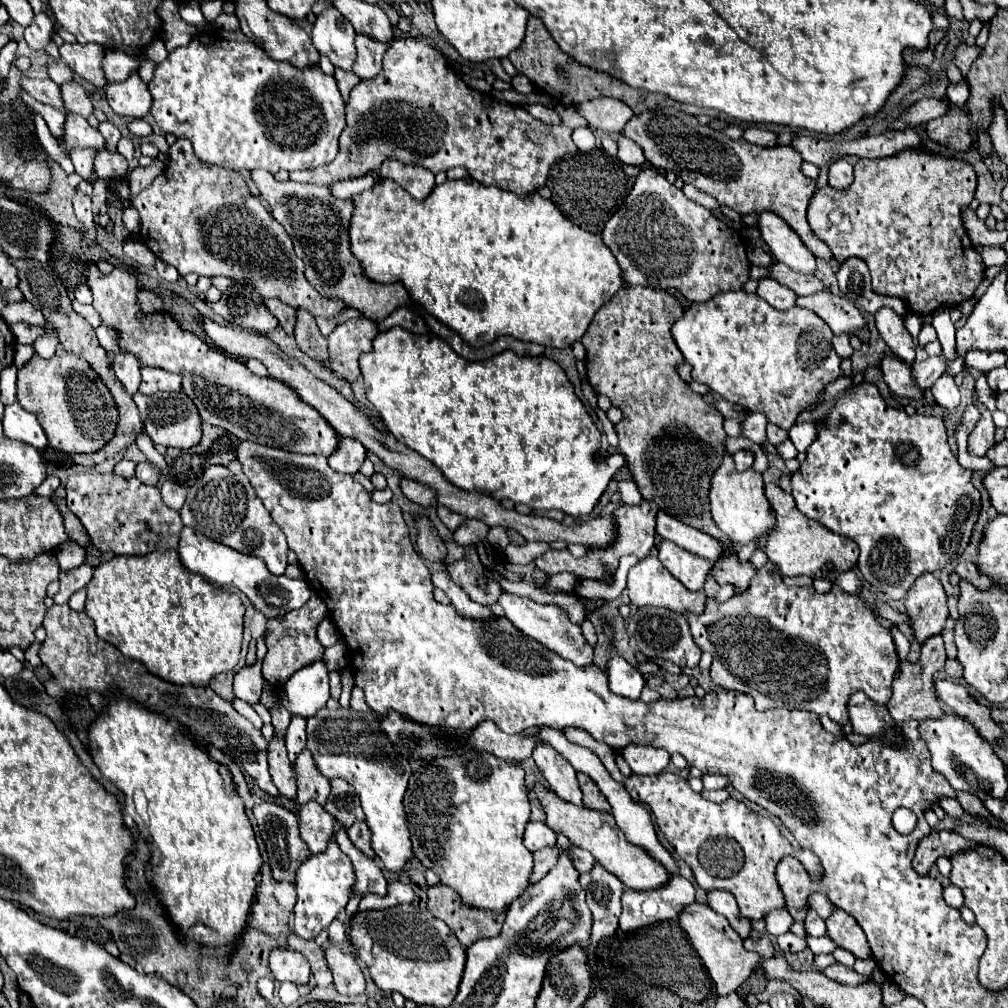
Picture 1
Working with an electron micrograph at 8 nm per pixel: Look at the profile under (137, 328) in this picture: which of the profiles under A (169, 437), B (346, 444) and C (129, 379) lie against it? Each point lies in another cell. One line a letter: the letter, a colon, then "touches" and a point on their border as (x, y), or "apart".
A: touches (193, 403)
B: touches (337, 447)
C: touches (133, 354)

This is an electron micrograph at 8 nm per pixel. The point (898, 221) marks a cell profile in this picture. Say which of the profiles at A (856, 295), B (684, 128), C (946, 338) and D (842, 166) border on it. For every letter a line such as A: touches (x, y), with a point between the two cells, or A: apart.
A: touches (870, 281)
B: touches (821, 239)
C: touches (939, 308)
D: touches (848, 187)

